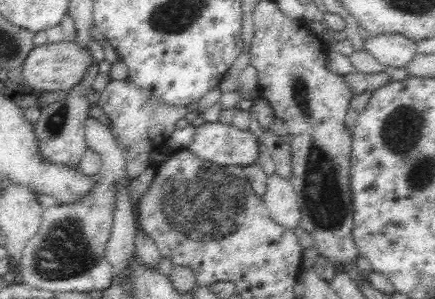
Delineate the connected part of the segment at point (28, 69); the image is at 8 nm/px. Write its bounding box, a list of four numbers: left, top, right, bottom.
[22,39,92,93]

